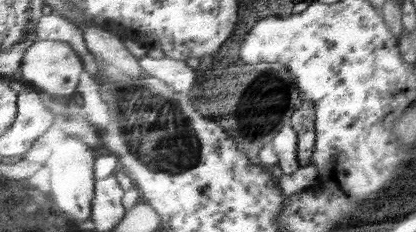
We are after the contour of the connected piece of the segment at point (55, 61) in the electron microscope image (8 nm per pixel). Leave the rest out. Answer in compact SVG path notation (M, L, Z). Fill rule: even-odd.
M34 41L25 51L20 70L22 70L23 82L41 92L43 98L61 101L63 97L72 95L78 88L83 73L83 61L68 42Z

